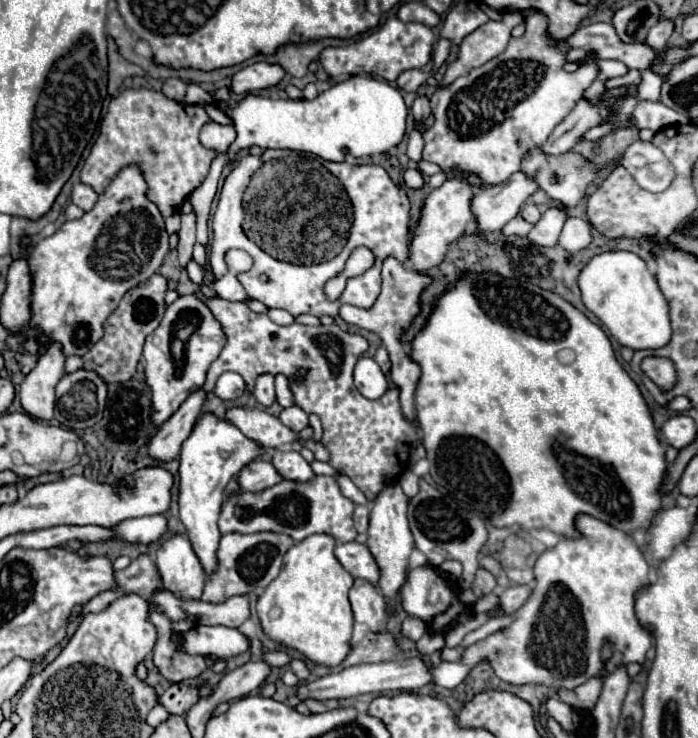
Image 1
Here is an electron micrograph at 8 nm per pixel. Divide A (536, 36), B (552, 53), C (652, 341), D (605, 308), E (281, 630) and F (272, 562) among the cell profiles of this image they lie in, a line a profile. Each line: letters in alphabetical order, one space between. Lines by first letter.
A B
C D
E
F

